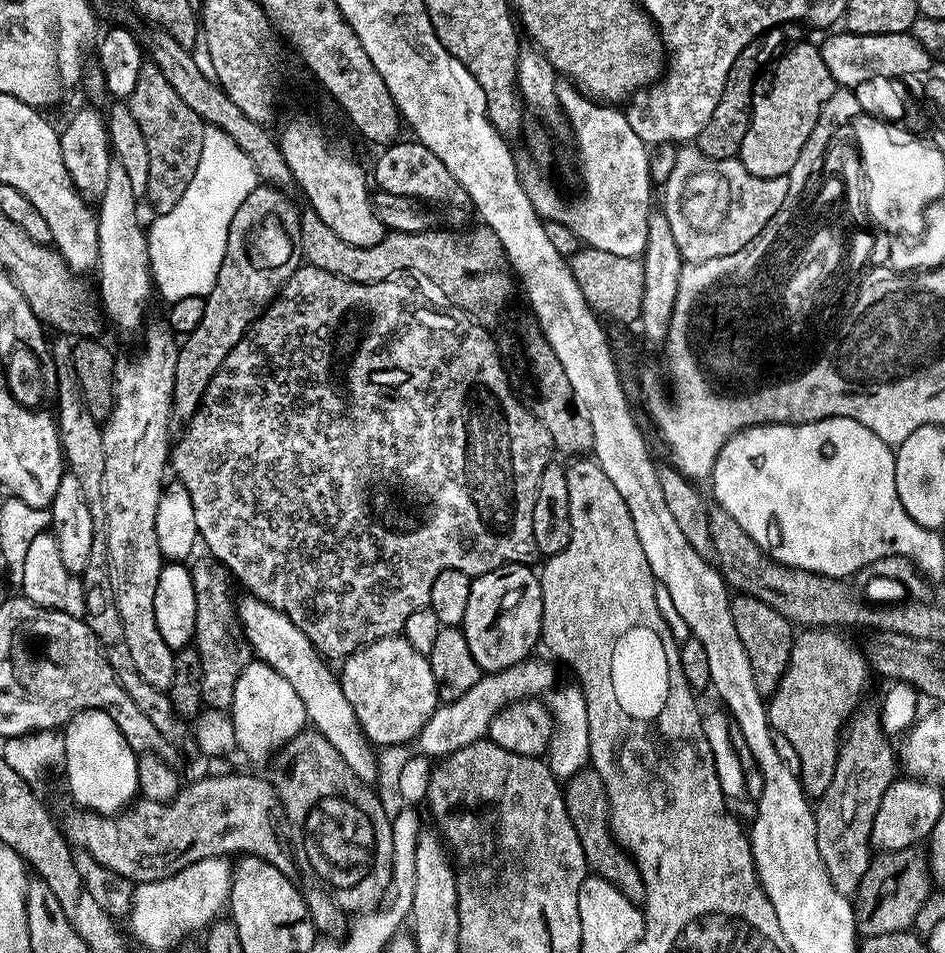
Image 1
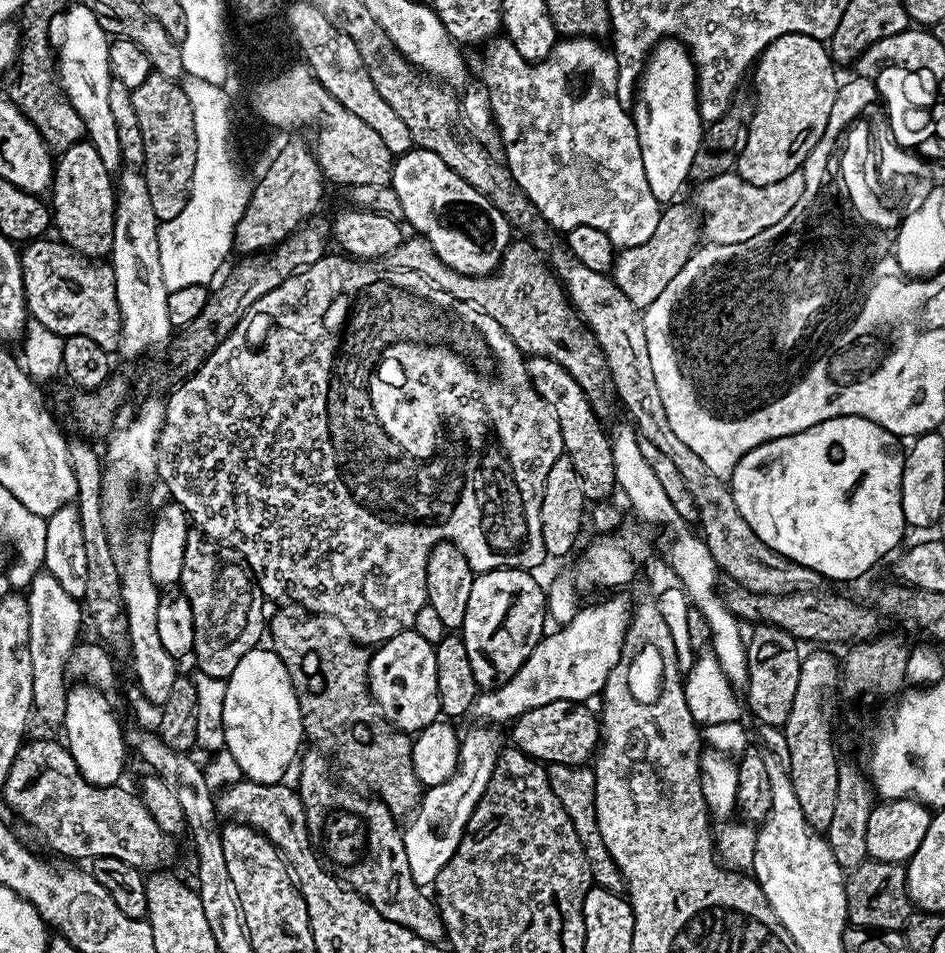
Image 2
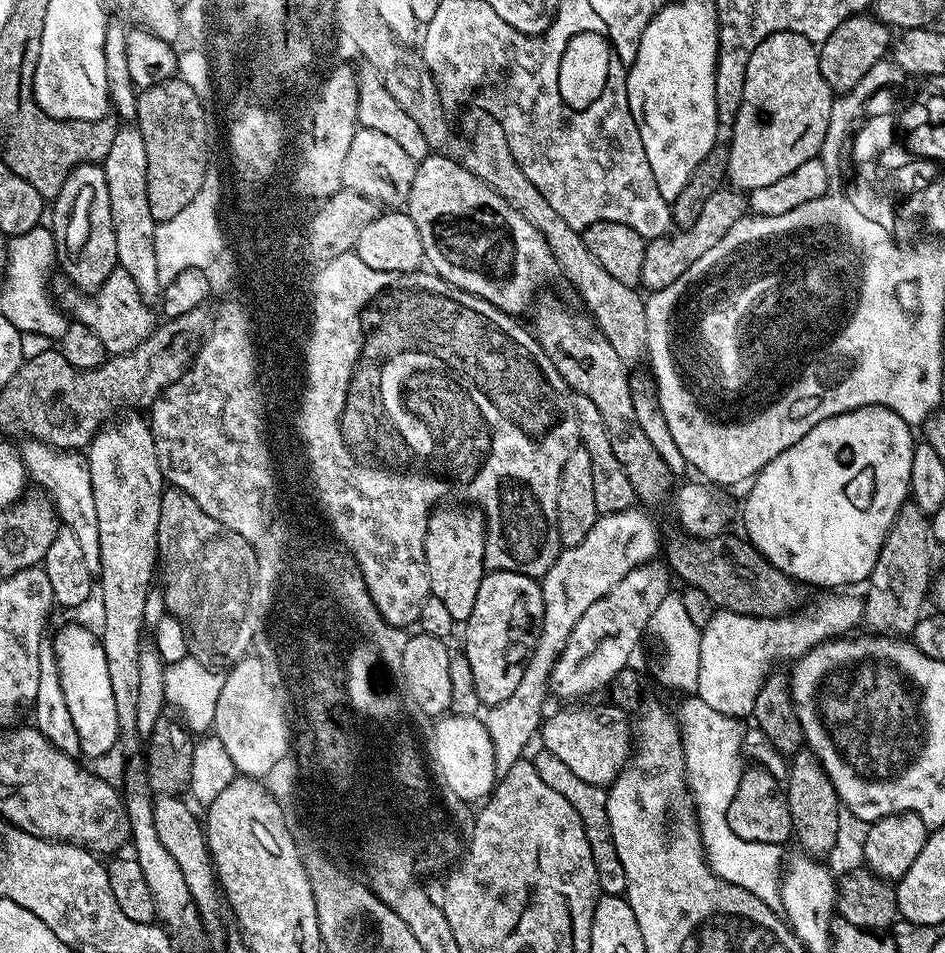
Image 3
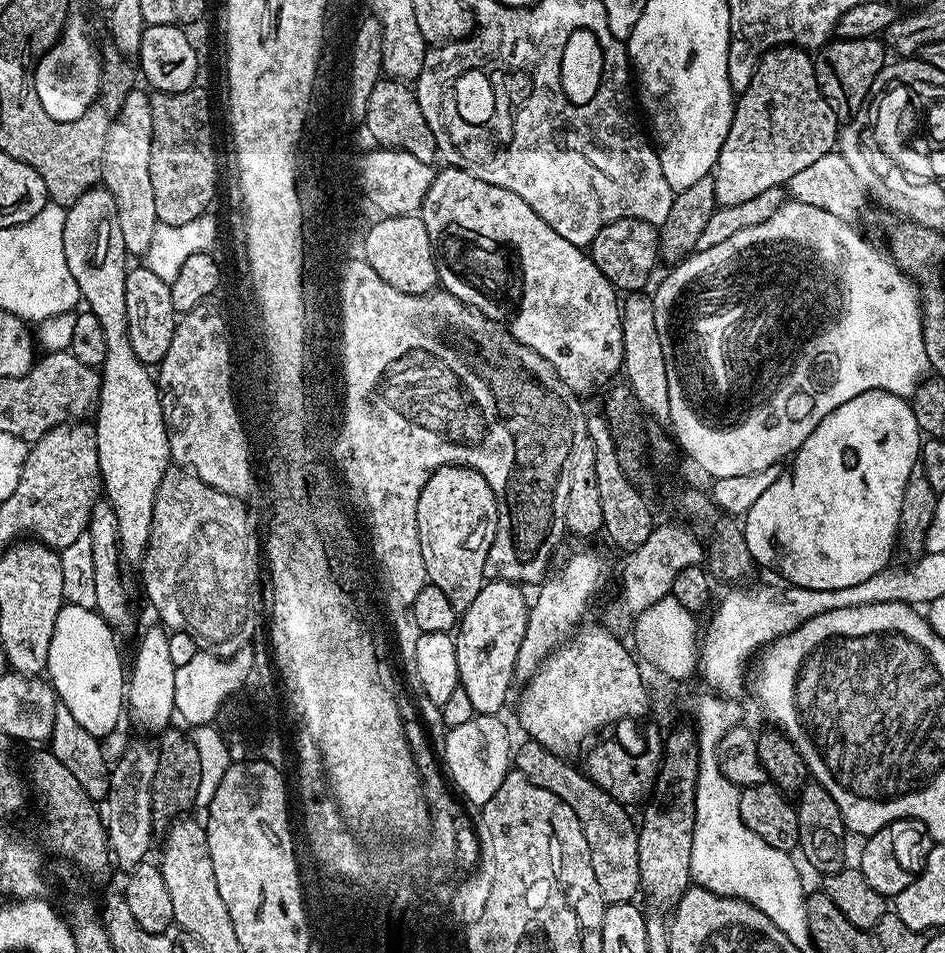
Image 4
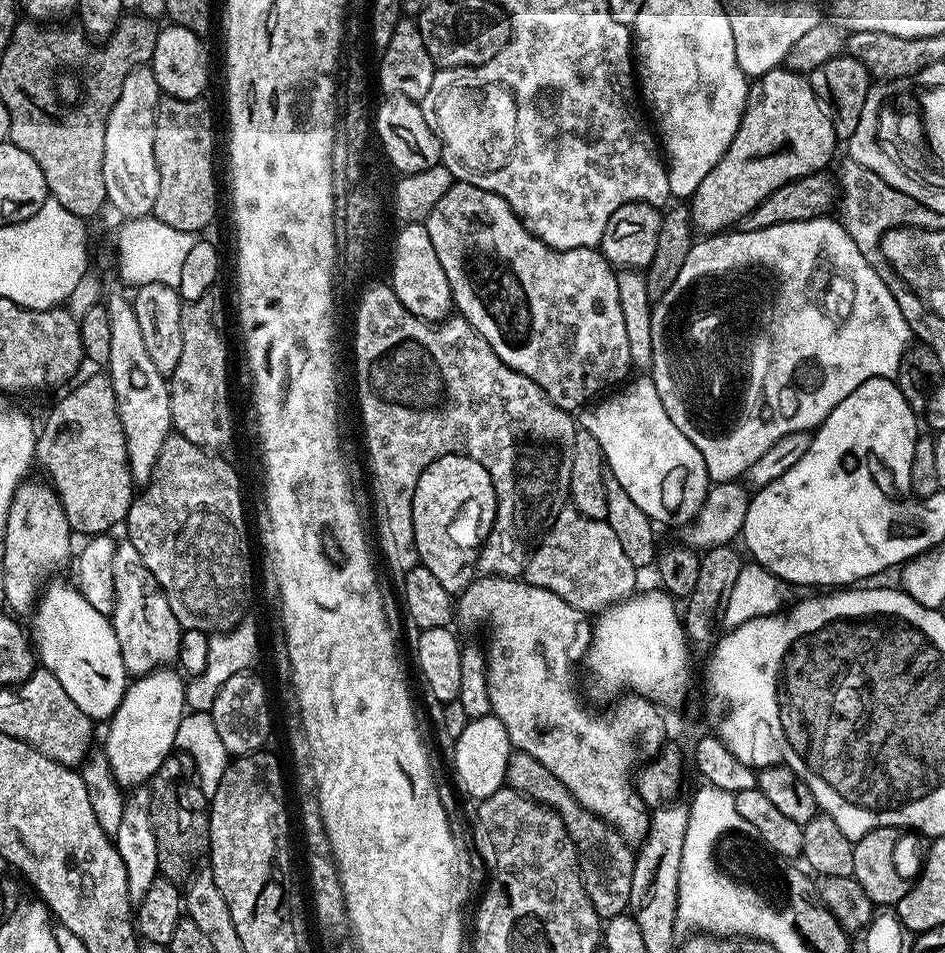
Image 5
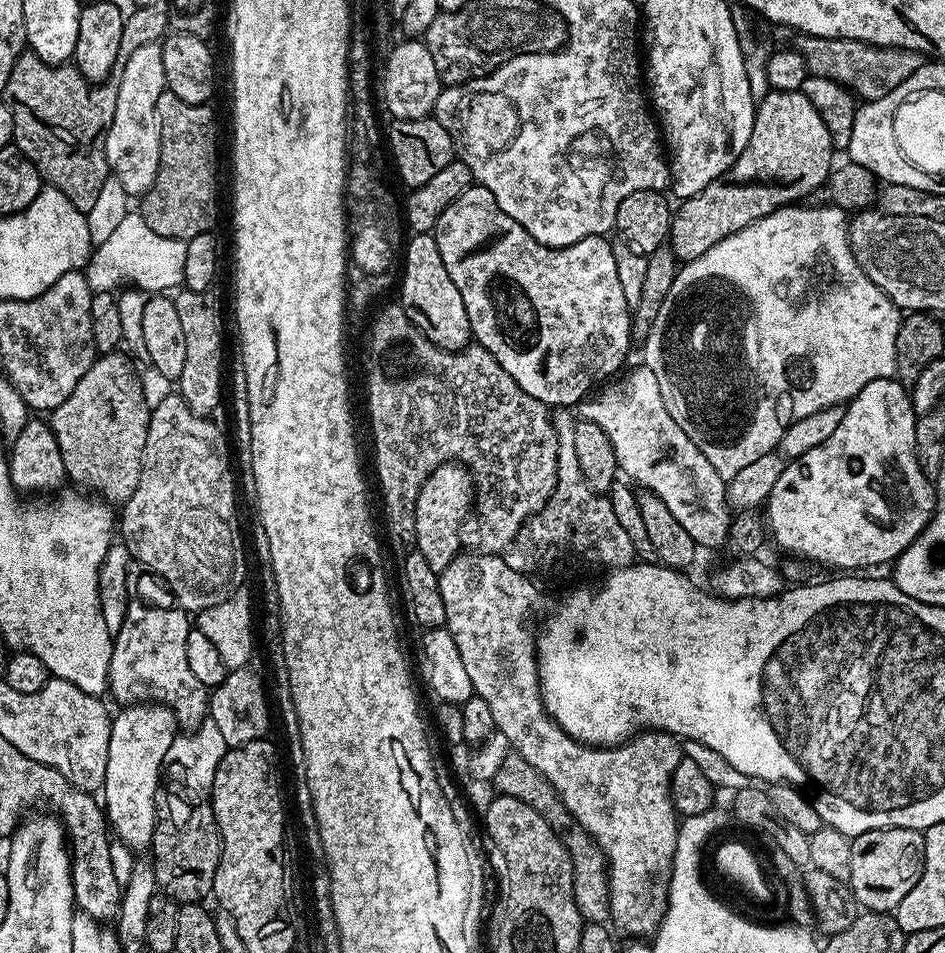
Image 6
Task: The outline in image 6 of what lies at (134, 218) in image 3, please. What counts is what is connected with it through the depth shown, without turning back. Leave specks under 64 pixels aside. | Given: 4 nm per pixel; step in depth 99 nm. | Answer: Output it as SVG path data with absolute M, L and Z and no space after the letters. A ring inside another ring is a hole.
M159 43L138 46L121 70L118 100L113 121L105 138L105 156L111 175L129 197L140 198L152 189L160 169L160 119L156 116L158 98L166 91Z

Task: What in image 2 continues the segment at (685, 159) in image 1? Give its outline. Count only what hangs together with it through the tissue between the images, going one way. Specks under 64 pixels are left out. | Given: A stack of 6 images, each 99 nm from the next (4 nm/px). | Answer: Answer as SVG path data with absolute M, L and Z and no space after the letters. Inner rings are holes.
M735 171L723 172L703 181L697 187L700 189L696 192L696 204L694 203L695 211L704 215L703 239L709 244L737 244L753 237L768 226L786 219L789 210L799 209L803 186L801 171L778 182L770 182L770 186L754 186Z

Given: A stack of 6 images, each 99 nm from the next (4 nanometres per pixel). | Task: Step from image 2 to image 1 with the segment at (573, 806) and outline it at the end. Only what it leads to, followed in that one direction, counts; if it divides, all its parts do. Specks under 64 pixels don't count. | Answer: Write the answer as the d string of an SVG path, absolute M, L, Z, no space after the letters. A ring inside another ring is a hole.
M591 766L584 767L566 780L562 791L566 802L566 814L570 814L574 830L578 830L578 842L582 842L582 854L586 854L589 869L595 875L606 878L612 886L618 886L618 890L622 890L622 894L626 894L630 902L643 905L646 898L646 882L632 857L612 834L612 823L608 817L608 795L600 775Z

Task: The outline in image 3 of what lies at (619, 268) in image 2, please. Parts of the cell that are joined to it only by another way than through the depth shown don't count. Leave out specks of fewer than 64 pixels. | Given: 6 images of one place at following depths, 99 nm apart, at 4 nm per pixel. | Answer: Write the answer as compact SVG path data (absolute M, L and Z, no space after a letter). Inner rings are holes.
M722 186L710 198L706 198L706 206L702 206L702 214L694 218L694 222L688 228L669 232L658 239L649 241L645 245L642 262L641 285L647 287L647 291L653 292L670 286L679 276L686 274L710 246L718 246L722 238L733 228L739 220L746 216L746 196L743 191L733 190L731 187Z

